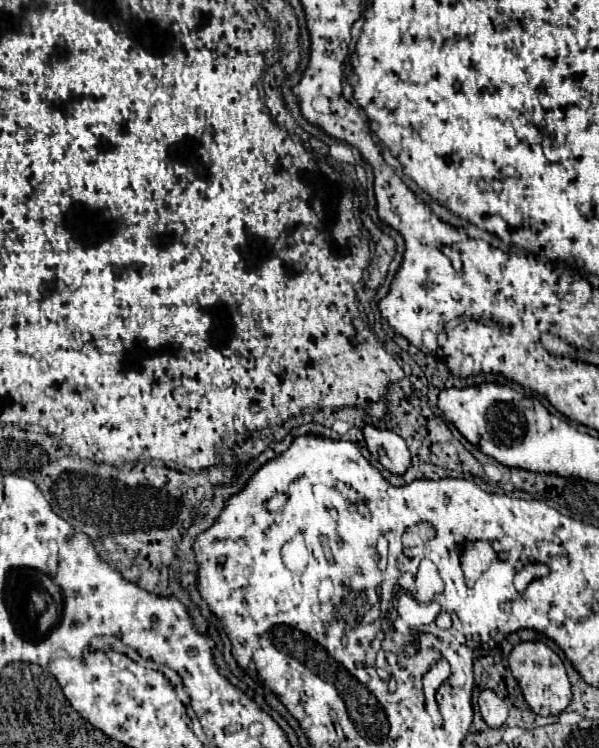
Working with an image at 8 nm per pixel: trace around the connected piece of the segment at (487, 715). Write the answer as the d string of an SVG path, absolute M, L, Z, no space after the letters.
M483 690L481 692L479 708L481 708L483 720L491 728L499 728L507 720L507 706L505 706L505 702L493 690Z

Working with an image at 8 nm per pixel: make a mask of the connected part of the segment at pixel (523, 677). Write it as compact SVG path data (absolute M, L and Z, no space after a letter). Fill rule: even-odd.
M519 642L509 656L509 668L515 680L521 686L525 700L529 702L531 710L541 716L561 714L571 702L571 684L563 666L563 660L543 642Z

